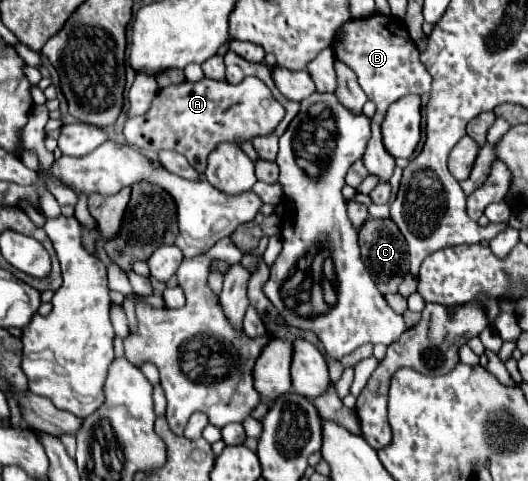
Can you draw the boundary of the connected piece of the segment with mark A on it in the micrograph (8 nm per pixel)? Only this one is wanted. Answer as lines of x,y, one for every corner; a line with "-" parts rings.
248,76
240,84
204,78
194,84
182,82
160,90
146,114
126,122
124,136
130,146
140,150
158,152
162,148
170,148
182,152
190,166
198,174
204,174
208,154
216,150
220,142
234,142
238,146
242,142
252,142
258,136
274,132
282,122
282,116
282,104
278,104
270,88
256,76

